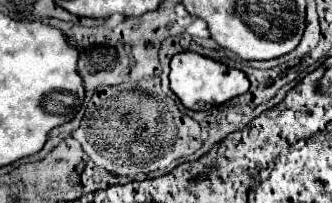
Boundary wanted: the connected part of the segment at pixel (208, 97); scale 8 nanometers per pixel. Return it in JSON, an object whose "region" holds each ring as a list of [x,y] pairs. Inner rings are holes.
{"region":[[[177,53],[171,59],[171,91],[179,97],[179,101],[193,111],[203,111],[211,107],[219,107],[233,97],[239,97],[249,91],[249,79],[245,77],[243,71],[231,69],[215,59],[203,57],[199,53]]]}

